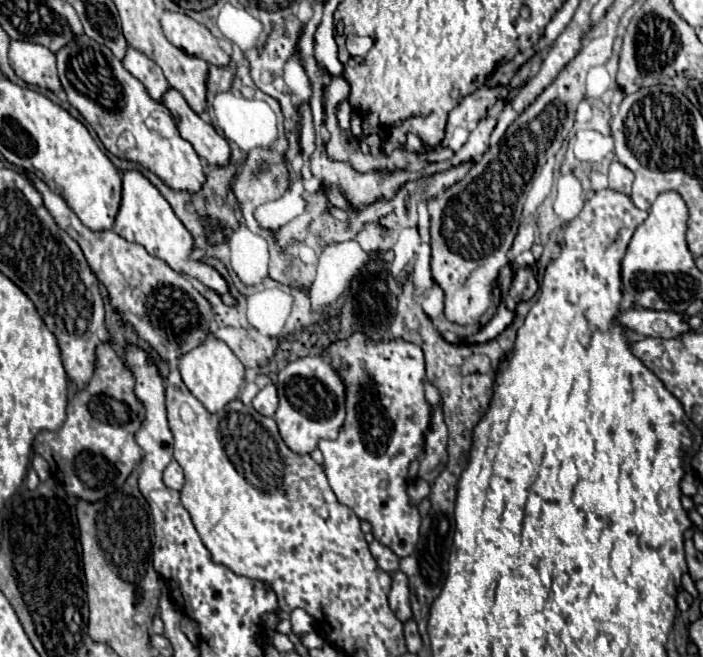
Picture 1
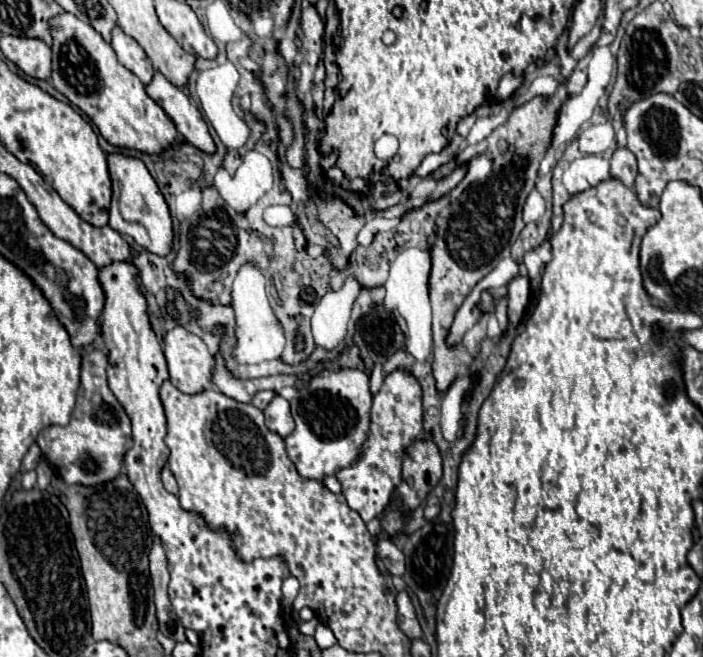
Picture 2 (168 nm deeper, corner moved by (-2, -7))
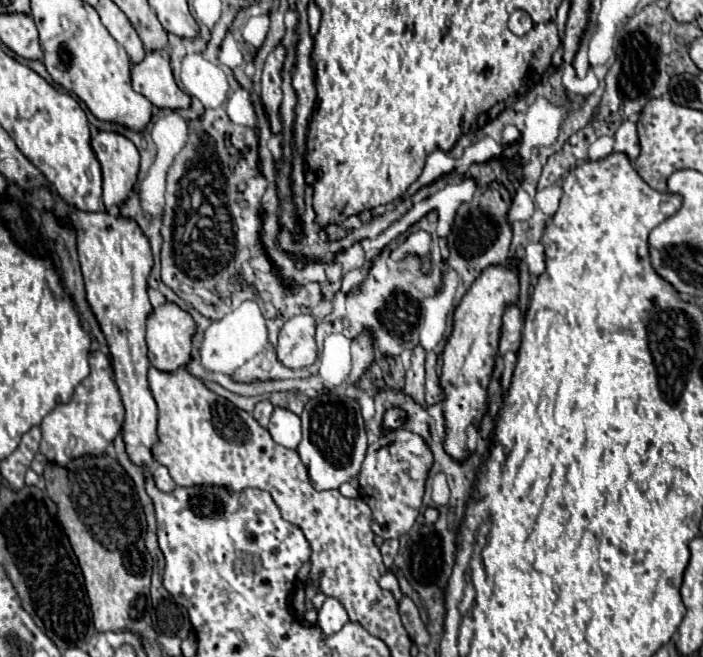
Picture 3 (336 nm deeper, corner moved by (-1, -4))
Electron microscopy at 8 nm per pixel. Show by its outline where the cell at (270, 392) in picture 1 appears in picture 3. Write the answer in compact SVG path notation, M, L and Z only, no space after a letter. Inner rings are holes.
M276 406L272 416L270 416L270 424L268 424L268 430L272 434L272 438L286 446L286 448L296 448L298 446L298 440L302 436L300 432L300 418L290 412L288 408L280 408Z

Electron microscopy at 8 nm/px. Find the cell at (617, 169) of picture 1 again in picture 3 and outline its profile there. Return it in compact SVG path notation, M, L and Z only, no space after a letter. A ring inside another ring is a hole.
M624 122L616 136L614 136L614 152L626 154L630 162L636 162L638 154L640 154L640 146L638 146L638 136L636 136L636 124L634 122Z

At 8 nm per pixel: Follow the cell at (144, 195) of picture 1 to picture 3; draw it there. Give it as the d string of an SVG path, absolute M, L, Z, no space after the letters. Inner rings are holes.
M98 132L92 138L92 150L102 166L104 208L122 206L138 180L140 154L136 146L122 134Z

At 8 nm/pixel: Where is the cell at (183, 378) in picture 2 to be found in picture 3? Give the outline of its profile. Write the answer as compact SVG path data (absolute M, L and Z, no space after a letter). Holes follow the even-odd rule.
M162 304L158 308L154 308L152 316L148 318L146 324L146 344L148 344L148 358L150 364L162 372L176 372L180 368L186 368L192 362L192 338L196 334L196 322L192 320L192 316L184 310L180 310L176 304Z

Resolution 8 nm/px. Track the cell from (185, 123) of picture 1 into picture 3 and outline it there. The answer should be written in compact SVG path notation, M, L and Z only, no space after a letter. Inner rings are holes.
M162 52L146 54L146 58L138 66L132 64L132 86L156 108L186 110L192 102L190 96L178 88L170 62L162 56Z

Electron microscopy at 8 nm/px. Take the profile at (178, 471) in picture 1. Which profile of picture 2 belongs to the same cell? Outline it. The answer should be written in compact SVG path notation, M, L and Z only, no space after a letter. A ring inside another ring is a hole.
M165 467L165 469L161 471L161 481L163 481L163 485L165 485L165 489L167 489L169 493L173 493L173 495L179 493L179 489L177 489L177 481L175 481L173 473L169 471L169 467Z

